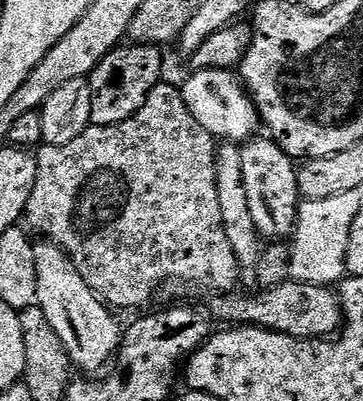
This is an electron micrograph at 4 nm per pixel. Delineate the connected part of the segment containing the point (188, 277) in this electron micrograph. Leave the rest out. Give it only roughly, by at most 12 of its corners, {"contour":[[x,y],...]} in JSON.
{"contour":[[184,93],[35,153],[26,224],[113,309],[228,294]]}

